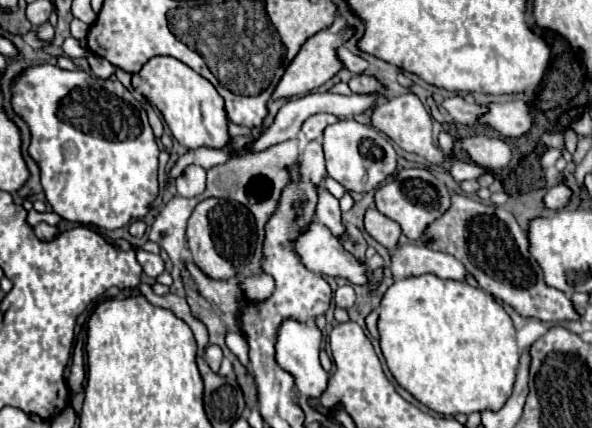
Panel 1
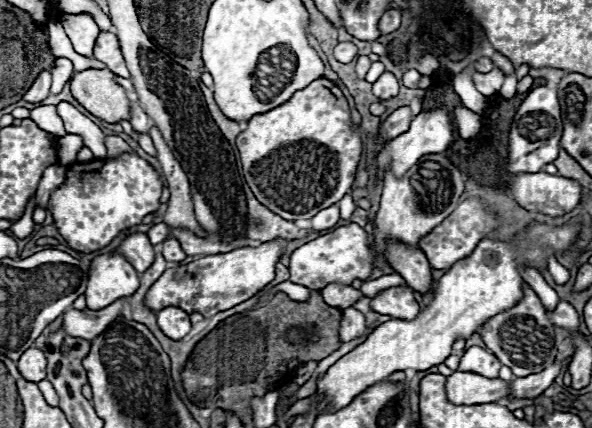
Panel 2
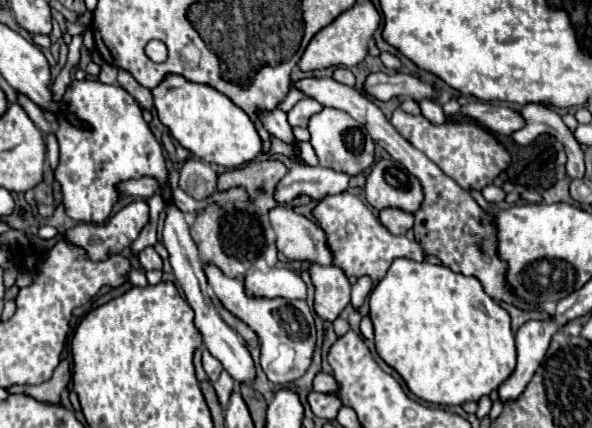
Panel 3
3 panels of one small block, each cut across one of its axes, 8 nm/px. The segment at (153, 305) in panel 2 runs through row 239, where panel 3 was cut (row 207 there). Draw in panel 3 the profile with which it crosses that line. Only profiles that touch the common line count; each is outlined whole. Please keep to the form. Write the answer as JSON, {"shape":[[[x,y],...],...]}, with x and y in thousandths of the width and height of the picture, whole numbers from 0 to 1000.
{"shape":[[[476,481],[456,491],[453,509],[466,547],[466,575],[490,612],[517,607],[544,621],[561,617],[564,593],[554,575],[551,547],[530,514]]]}

